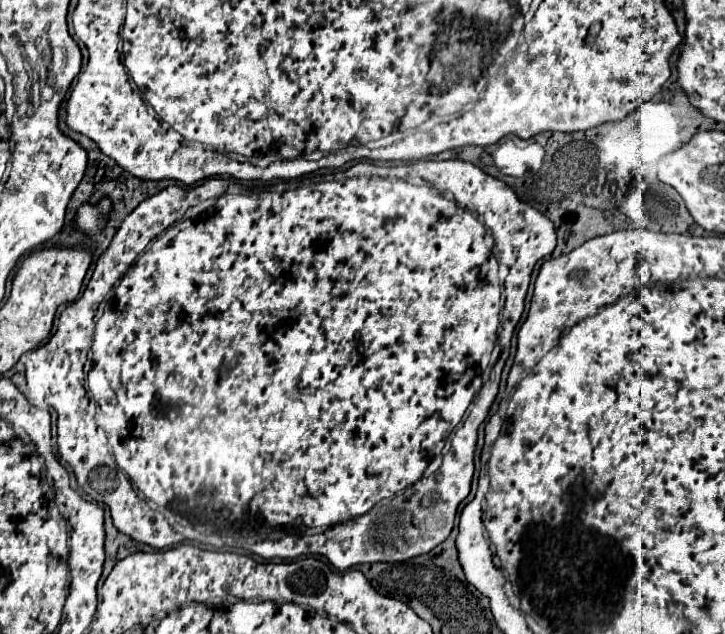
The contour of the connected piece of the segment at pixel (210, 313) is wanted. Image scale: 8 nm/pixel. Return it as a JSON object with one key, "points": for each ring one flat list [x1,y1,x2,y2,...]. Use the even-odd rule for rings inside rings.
{"points":[[420,160,420,162,414,162,414,164,400,164,400,166,374,166,374,164,362,164,362,166,360,166,360,168,358,168,358,164,356,164,356,166,354,166,354,168,350,168,350,170,348,170,348,174,350,174,350,176,348,176,348,178,342,178,342,180,330,180,330,182,318,182,318,184,310,184,310,186,302,186,302,188,296,188,296,190,286,190,286,192,282,192,282,194,278,194,278,192,258,192,258,194,224,194,224,192,226,192,226,180,220,180,220,178,212,178,212,180,206,180,206,182,202,182,202,184,198,184,198,186,190,186,190,188,182,188,182,186,176,186,176,184,174,184,174,186,168,186,168,188,164,188,164,190,162,190,162,192,158,192,158,194,156,194,156,196,150,196,150,198,148,198,148,200,144,200,144,202,142,202,142,204,138,204,138,208,136,208,136,210,134,210,134,212,132,212,132,214,130,214,130,216,128,216,128,218,126,218,126,220,124,220,124,222,122,222,122,226,120,226,120,230,118,230,118,232,116,232,116,236,114,236,114,240,112,240,112,244,110,244,110,248,108,248,108,250,106,250,106,252,104,252,104,254,102,254,102,256,100,256,100,258,98,258,98,262,96,262,96,268,94,268,94,274,92,274,92,278,90,278,90,282,88,282,88,286,86,286,86,288,84,288,84,292,82,292,82,294,80,294,80,296,78,296,78,298,76,298,76,300,74,300,74,302,72,302,72,304,68,304,68,308,64,308,64,310,62,310,62,314,60,314,60,318,58,318,58,328,56,328,56,332,54,332,54,336,50,336,50,340,48,340,48,342,46,342,46,344,44,344,44,346,40,346,40,348,36,348,36,350,34,350,34,352,28,352,28,356,26,356,26,380,28,380,28,392,26,392,26,396,28,396,28,400,30,400,30,404,34,404,34,406,44,406,44,402,46,402,46,404,48,404,48,406,52,406,52,408,54,408,54,410,56,410,56,412,58,412,58,448,60,448,60,456,62,456,62,458,64,458,64,460,66,460,66,462,68,462,68,464,70,464,70,466,72,466,72,470,74,470,74,474,76,474,76,480,78,480,78,486,80,486,80,488,82,488,82,492,84,492,84,494,88,494,88,496,90,496,90,498,92,498,92,500,96,500,96,502,102,502,102,504,106,504,106,506,108,506,108,508,110,508,110,512,112,512,112,522,114,522,114,526,116,526,116,528,118,528,118,530,120,530,120,532,124,532,124,534,128,534,128,536,130,536,130,538,134,538,134,540,138,540,138,542,144,542,144,544,148,544,148,546,152,546,152,548,153,548,153,551,152,551,152,552,155,552,155,551,159,551,159,550,162,550,162,549,168,549,168,548,172,548,172,547,174,547,174,546,176,546,176,545,178,545,178,544,180,544,180,543,183,543,183,542,187,542,187,543,189,543,189,544,190,544,190,541,189,541,189,542,188,542,188,541,187,541,187,539,190,539,190,540,192,540,192,545,196,545,196,546,198,546,198,547,199,547,199,548,201,548,201,549,207,549,207,550,216,550,216,551,218,551,218,552,225,552,225,551,226,551,226,550,225,550,225,548,224,548,224,549,216,549,216,548,221,548,221,547,223,547,223,546,224,546,224,545,225,545,225,544,230,544,230,546,240,546,240,547,242,547,242,548,246,548,246,550,250,550,250,552,252,552,252,554,258,554,258,556,262,556,262,558,266,558,266,560,272,560,272,558,298,558,298,556,302,556,302,554,320,554,320,556,326,556,326,558,328,558,328,562,330,562,330,564,334,564,334,566,336,566,336,568,338,568,338,570,346,570,346,568,350,568,350,566,356,566,356,564,374,564,374,562,404,562,404,560,408,560,408,558,414,558,414,556,420,556,420,554,428,554,428,552,430,552,430,550,432,550,432,548,436,548,436,546,438,546,438,544,440,544,440,542,442,542,442,540,444,540,444,538,446,538,446,536,448,536,448,534,450,534,450,532,452,532,452,526,454,526,454,518,456,518,456,510,458,510,458,506,460,506,460,502,462,502,462,500,464,500,464,498,466,498,466,496,468,496,468,492,470,492,470,482,472,482,472,474,474,474,474,448,476,448,476,436,478,436,478,426,480,426,480,424,482,424,482,422,484,422,484,418,486,418,486,416,488,416,488,410,490,410,490,406,492,406,492,402,494,402,494,398,496,398,496,396,497,396,497,394,498,394,498,382,500,382,500,377,501,377,501,373,502,373,502,370,503,370,503,368,504,368,504,365,505,365,505,362,506,362,506,352,508,352,508,348,510,348,510,338,512,338,512,332,514,332,514,328,516,328,516,324,518,324,518,320,520,320,520,316,522,316,522,312,524,312,524,298,526,298,526,292,528,292,528,284,530,284,530,274,532,274,532,268,534,268,534,264,536,264,536,262,538,262,538,260,540,260,540,258,546,258,546,256,550,256,550,254,552,254,552,250,554,250,554,246,556,246,556,230,554,230,554,224,552,224,552,220,550,220,550,218,546,218,546,216,544,216,544,214,542,214,542,212,538,212,538,210,536,210,536,208,534,208,534,206,530,206,530,204,526,204,526,202,522,202,522,200,520,200,520,198,518,198,518,196,516,196,516,192,514,192,514,190,512,190,512,188,510,188,510,186,508,186,508,184,504,184,504,182,500,182,500,180,496,180,496,178,492,178,492,176,488,176,488,174,486,174,486,172,482,172,482,170,480,170,480,168,476,168,476,166,474,166,474,164,470,164,470,162,464,162,464,160,442,160,442,162,436,162,436,160],[392,176,420,176,420,180,422,180,422,182,424,182,424,184,422,184,422,186,418,186,418,184,408,184,408,182,414,182,414,180,412,180,412,178,404,178,404,180,402,180,402,178,392,178],[494,246,496,246,496,248,498,248,498,256,500,256,500,258,502,258,502,260,504,260,504,264,508,264,508,268,510,268,510,274,508,274,508,276,506,276,506,282,504,282,504,288,506,288,506,304,504,304,504,310,502,310,502,328,500,328,500,346,502,346,502,350,504,350,504,354,502,354,502,356,500,356,500,358,498,358,498,361,497,361,497,362,496,362,496,363,495,363,495,364,494,364,494,365,493,365,493,367,492,367,492,378,490,378,490,380,488,380,488,382,486,382,486,384,484,384,484,386,482,386,482,385,483,385,483,381,484,381,484,380,483,380,483,377,482,377,482,372,484,372,484,371,485,371,485,370,486,370,486,369,487,369,487,367,488,367,488,360,490,360,490,352,492,352,492,348,494,348,494,347,495,347,495,345,496,345,496,330,498,330,498,322,500,322,500,320,498,320,498,314,500,314,500,292,502,292,502,286,500,286,500,280,498,280,498,260,497,260,497,259,496,259,496,257,495,257,495,255,494,255,494,253,493,253,493,248,494,248],[110,290,112,290,112,292,114,292,114,296,112,296,112,298,110,298,110,300,108,300,108,302,106,302,106,310,104,310,104,314,102,314,102,316,100,316,100,318,98,318,98,322,95,322,95,319,94,319,94,316,96,316,96,313,97,313,97,310,98,310,98,304,100,304,100,302,102,302,102,300,104,300,104,296,106,296,106,294,108,294,108,292,110,292],[466,410,468,410,468,416,466,416,466,420,464,420,464,424,462,424,462,428,458,428,458,430,456,430,456,433,455,433,455,435,454,435,454,438,452,438,452,442,450,442,450,450,448,450,448,452,446,452,446,454,444,454,444,460,442,460,442,466,440,466,440,468,438,468,438,470,436,470,436,472,434,472,434,474,430,474,430,476,422,476,422,474,424,474,424,470,426,470,426,468,428,468,428,464,430,464,430,462,432,462,432,458,434,458,434,456,438,456,438,454,440,454,440,452,442,452,442,448,444,448,444,444,446,444,446,440,448,440,448,436,450,436,450,434,452,434,452,430,454,430,454,428,456,428,456,426,458,426,458,422,460,422,460,420,462,420,462,416,464,416,464,412,466,412],[220,466,224,466,224,470,226,470,226,474,224,474,224,476,218,476,218,468,220,468],[156,470,160,470,160,472,164,472,164,474,160,474,160,476,164,476,164,478,158,478,158,476,156,476],[180,504,186,504,186,506,188,506,188,504,190,504,190,506,188,506,188,508,192,508,192,516,186,516,186,515,183,515,183,514,180,514,180,512,188,512,188,508,178,508,178,506,180,506]]}

